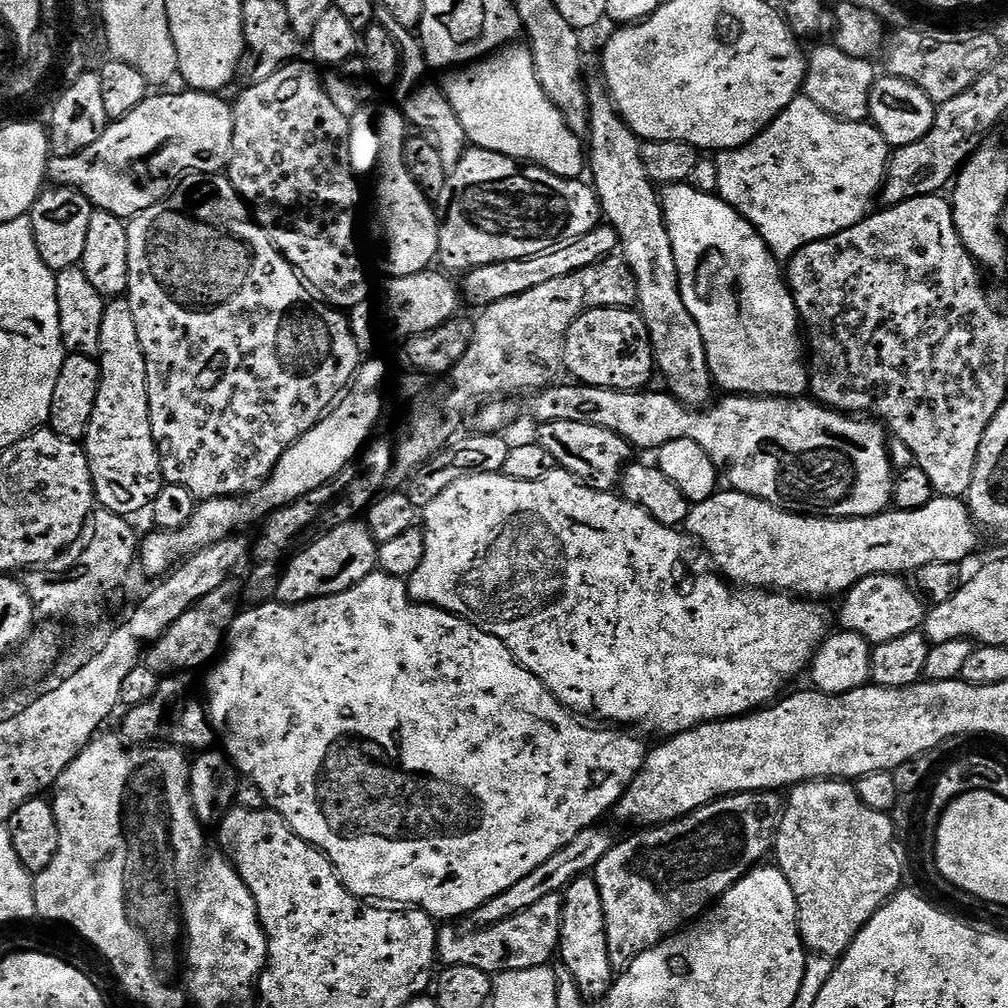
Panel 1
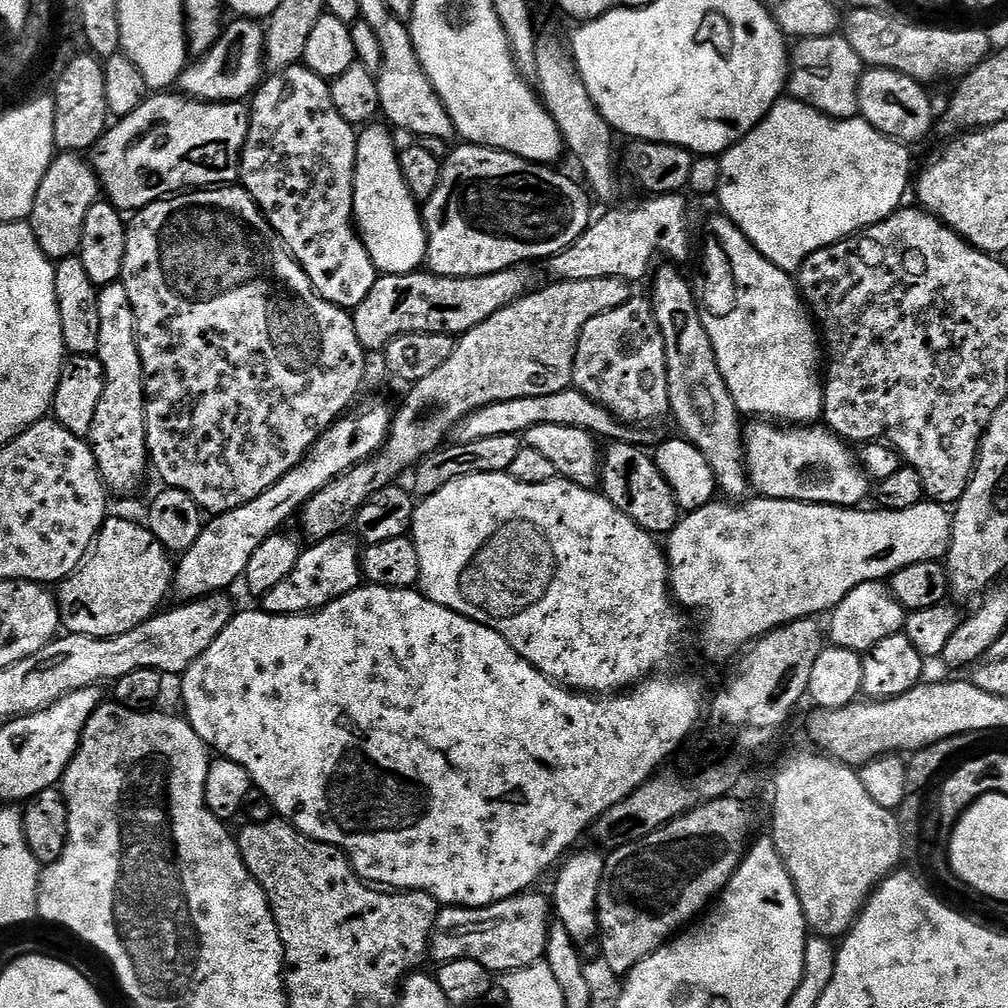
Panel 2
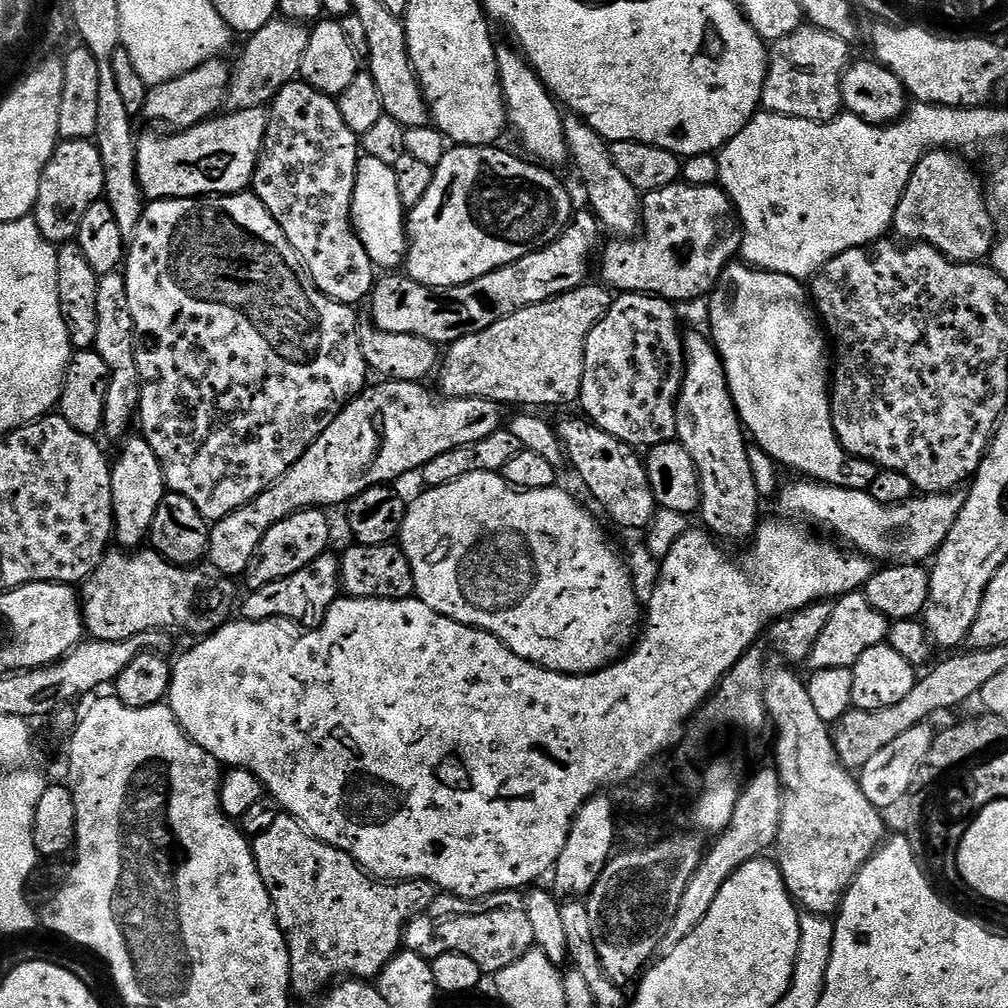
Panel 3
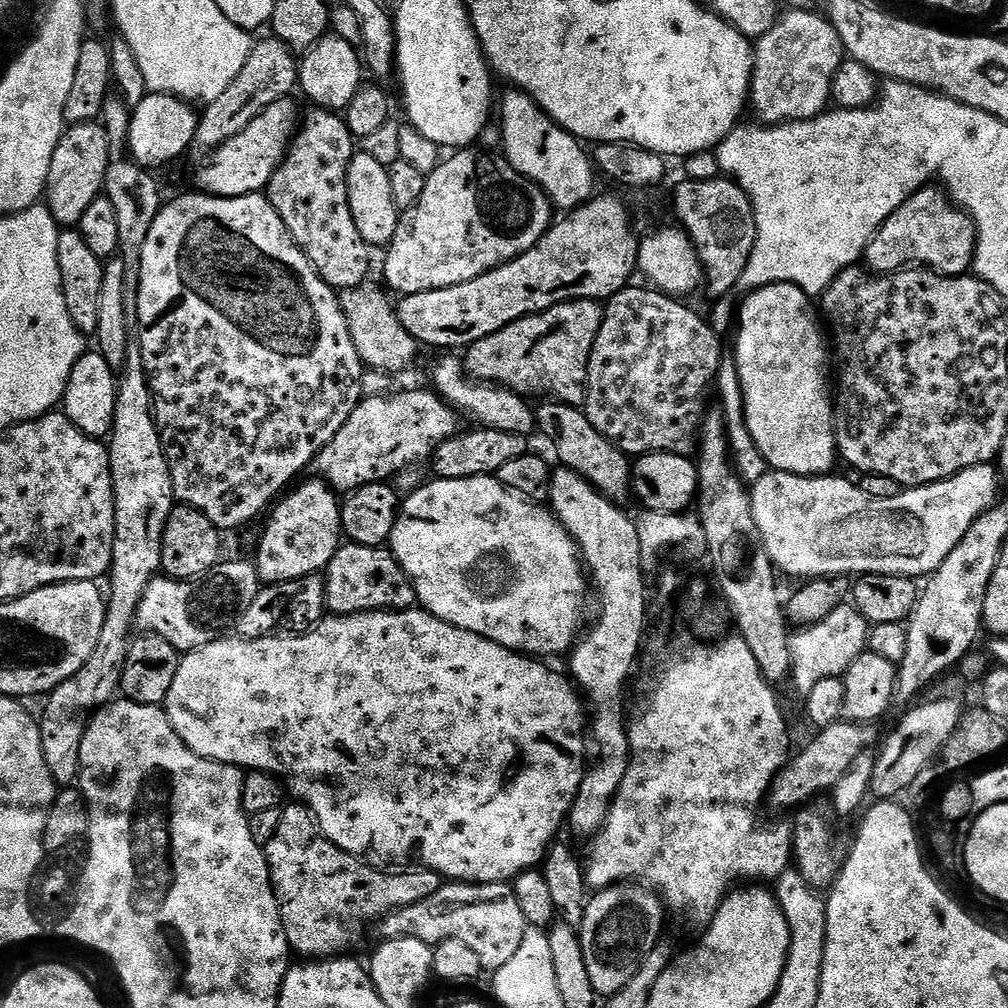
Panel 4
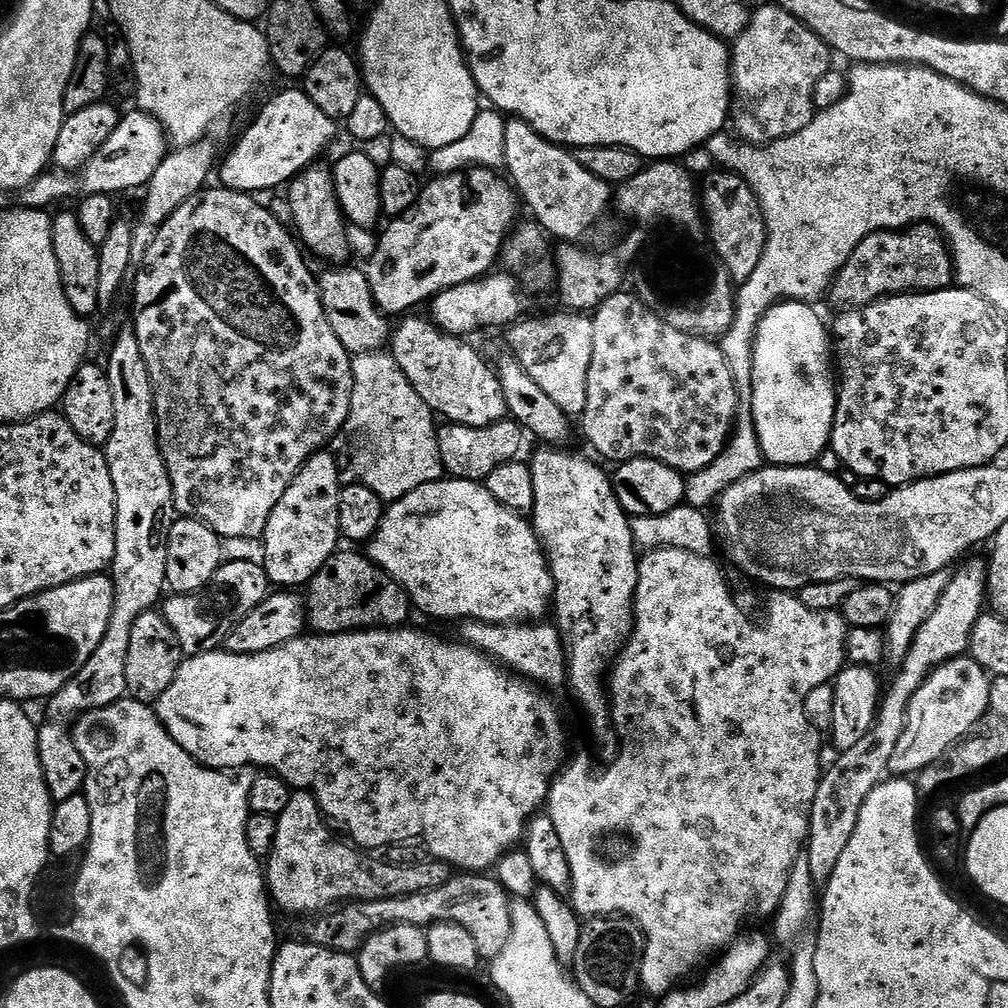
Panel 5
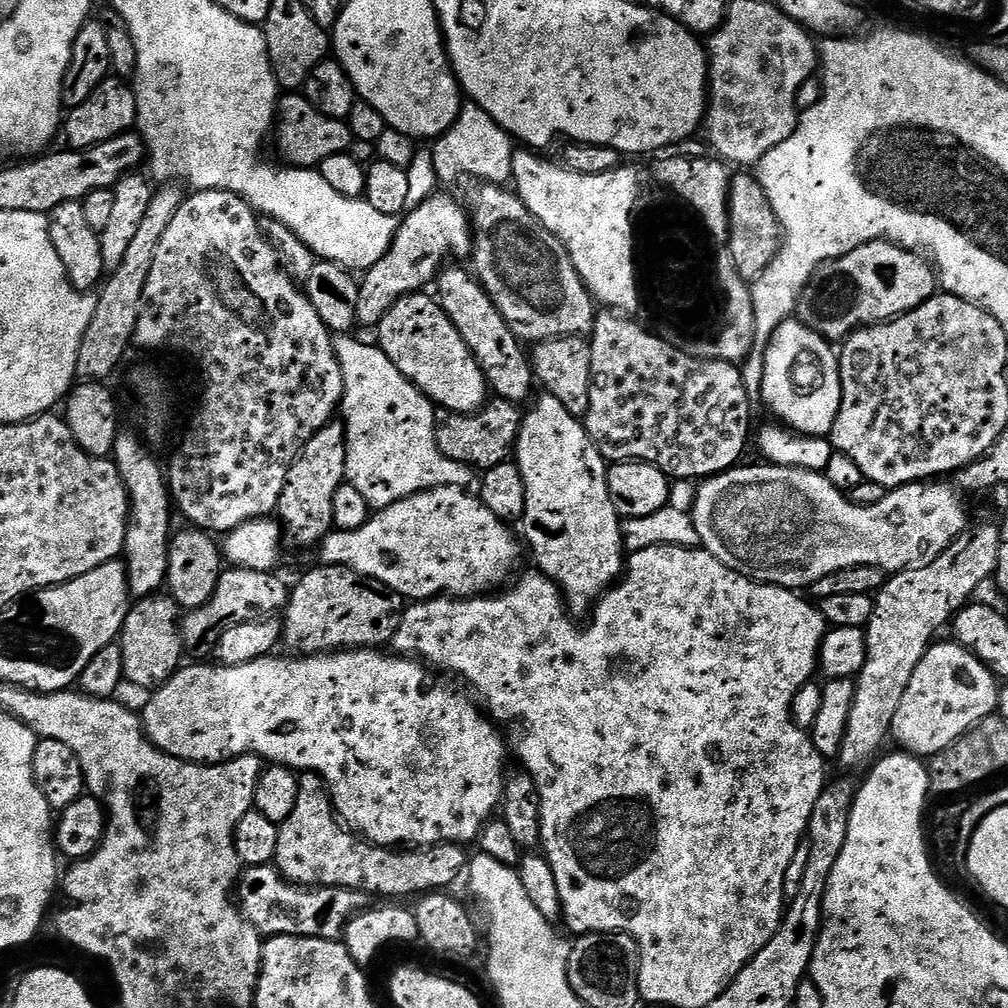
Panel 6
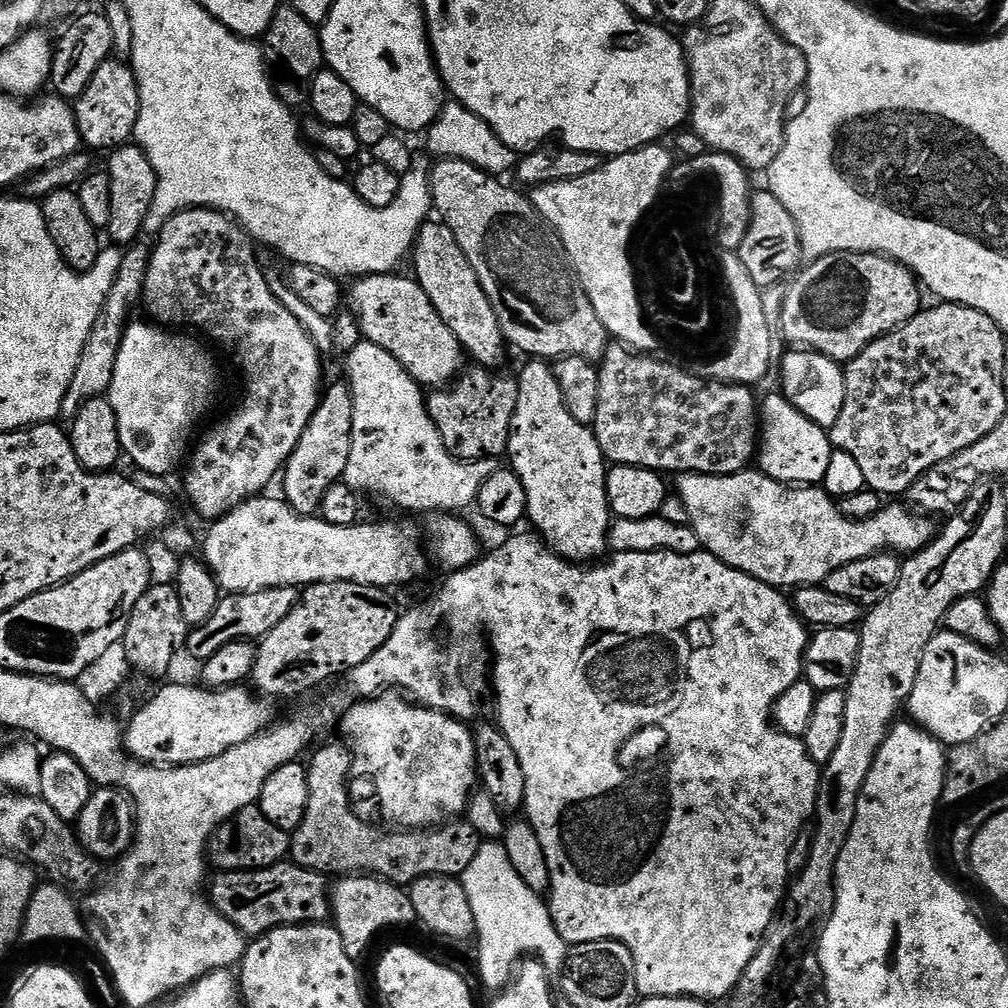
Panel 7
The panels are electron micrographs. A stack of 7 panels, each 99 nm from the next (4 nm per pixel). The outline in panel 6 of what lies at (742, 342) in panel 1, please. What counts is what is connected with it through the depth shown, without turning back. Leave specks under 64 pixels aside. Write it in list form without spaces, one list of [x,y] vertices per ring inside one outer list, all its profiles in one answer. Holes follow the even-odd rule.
[[[799,318],[784,320],[763,349],[766,362],[761,390],[763,407],[773,412],[775,419],[801,436],[831,437],[832,427],[840,413],[842,386],[840,362],[833,345],[805,326]]]

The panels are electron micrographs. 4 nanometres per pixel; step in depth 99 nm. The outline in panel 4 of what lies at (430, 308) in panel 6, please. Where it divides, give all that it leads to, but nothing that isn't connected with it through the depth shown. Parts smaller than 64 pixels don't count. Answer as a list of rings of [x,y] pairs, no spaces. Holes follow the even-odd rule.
[[[444,354],[432,372],[432,384],[437,396],[448,403],[457,413],[465,417],[473,416],[477,425],[494,430],[502,430],[506,434],[518,434],[531,437],[537,431],[536,413],[533,405],[519,392],[512,392],[509,388],[501,388],[494,384],[485,384],[472,379],[464,371],[461,357],[456,354]],[[529,404],[529,405],[528,405]],[[465,412],[465,413],[464,413]],[[533,432],[533,433],[532,433]]]

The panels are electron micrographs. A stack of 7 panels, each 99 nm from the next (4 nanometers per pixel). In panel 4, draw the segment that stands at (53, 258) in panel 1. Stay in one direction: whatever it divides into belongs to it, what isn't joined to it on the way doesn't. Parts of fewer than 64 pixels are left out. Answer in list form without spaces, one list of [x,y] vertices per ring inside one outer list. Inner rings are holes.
[[[100,122],[73,124],[65,127],[64,134],[58,142],[58,150],[54,150],[54,158],[50,162],[48,187],[46,189],[46,207],[60,226],[79,225],[82,214],[105,191],[105,180],[109,166],[109,153],[106,130]]]

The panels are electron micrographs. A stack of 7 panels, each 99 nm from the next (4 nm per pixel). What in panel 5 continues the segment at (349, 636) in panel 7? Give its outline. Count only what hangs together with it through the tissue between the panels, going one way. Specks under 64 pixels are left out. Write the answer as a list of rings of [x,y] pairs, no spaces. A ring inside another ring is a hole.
[[[338,550],[314,574],[306,588],[308,624],[316,634],[358,632],[366,628],[398,628],[409,623],[408,591],[363,551]]]

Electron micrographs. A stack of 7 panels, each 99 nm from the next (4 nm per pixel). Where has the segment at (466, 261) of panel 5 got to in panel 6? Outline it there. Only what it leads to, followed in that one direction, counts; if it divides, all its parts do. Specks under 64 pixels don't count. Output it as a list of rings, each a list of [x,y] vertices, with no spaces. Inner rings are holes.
[[[437,194],[426,202],[415,205],[397,223],[390,250],[373,268],[363,273],[359,281],[357,325],[365,324],[366,327],[375,329],[390,310],[390,306],[394,306],[394,302],[398,302],[403,296],[412,295],[413,292],[427,289],[427,284],[429,283],[429,287],[439,277],[448,262],[444,260],[451,256],[471,257],[474,229],[461,201],[457,197],[456,200],[452,196]]]

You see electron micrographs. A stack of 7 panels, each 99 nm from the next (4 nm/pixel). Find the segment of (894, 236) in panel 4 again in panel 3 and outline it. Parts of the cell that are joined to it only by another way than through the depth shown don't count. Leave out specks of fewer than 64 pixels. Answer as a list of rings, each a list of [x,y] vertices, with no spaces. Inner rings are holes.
[[[930,150],[921,160],[914,166],[914,174],[910,174],[910,182],[906,186],[906,190],[902,194],[902,198],[896,207],[896,213],[892,219],[892,228],[901,236],[899,239],[904,242],[915,242],[917,244],[929,244],[930,247],[938,249],[947,258],[947,260],[955,260],[957,264],[979,264],[987,261],[992,255],[993,248],[996,247],[998,239],[998,231],[996,232],[996,220],[988,213],[988,208],[984,205],[984,196],[986,200],[986,188],[980,185],[978,177],[972,173],[972,168],[963,160],[963,155],[957,154],[952,150]]]

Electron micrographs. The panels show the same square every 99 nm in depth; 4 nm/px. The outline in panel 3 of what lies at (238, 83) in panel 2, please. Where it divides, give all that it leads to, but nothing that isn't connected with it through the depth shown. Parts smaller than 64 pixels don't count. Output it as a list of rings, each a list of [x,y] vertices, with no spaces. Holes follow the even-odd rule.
[[[220,58],[208,60],[202,67],[190,70],[170,82],[149,87],[143,115],[160,124],[169,124],[172,130],[192,128],[217,115],[225,107],[228,84],[232,81],[229,65],[224,65],[222,61]]]

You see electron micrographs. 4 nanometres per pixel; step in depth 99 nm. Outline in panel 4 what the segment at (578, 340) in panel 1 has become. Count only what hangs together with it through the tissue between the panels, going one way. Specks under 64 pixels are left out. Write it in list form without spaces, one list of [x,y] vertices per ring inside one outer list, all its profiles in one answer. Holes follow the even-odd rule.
[[[629,286],[607,301],[604,321],[590,354],[588,393],[584,396],[582,410],[590,426],[621,448],[629,458],[639,458],[651,452],[673,452],[691,457],[706,415],[704,391],[710,388],[720,369],[721,337],[705,317],[703,320],[694,309],[687,308],[686,303],[648,288]]]

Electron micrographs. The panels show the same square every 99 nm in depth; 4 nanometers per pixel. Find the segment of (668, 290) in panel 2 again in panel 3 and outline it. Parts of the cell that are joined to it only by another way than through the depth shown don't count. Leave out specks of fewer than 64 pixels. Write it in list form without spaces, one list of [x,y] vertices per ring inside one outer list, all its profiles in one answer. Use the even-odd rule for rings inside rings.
[[[700,332],[683,333],[684,337],[684,377],[676,403],[676,440],[684,447],[686,454],[694,458],[694,466],[700,479],[699,515],[704,515],[703,527],[713,536],[724,540],[751,541],[756,534],[756,525],[761,519],[760,503],[762,497],[754,482],[754,470],[750,470],[750,447],[746,429],[736,413],[734,398],[726,378],[724,363],[716,345],[707,335]]]

